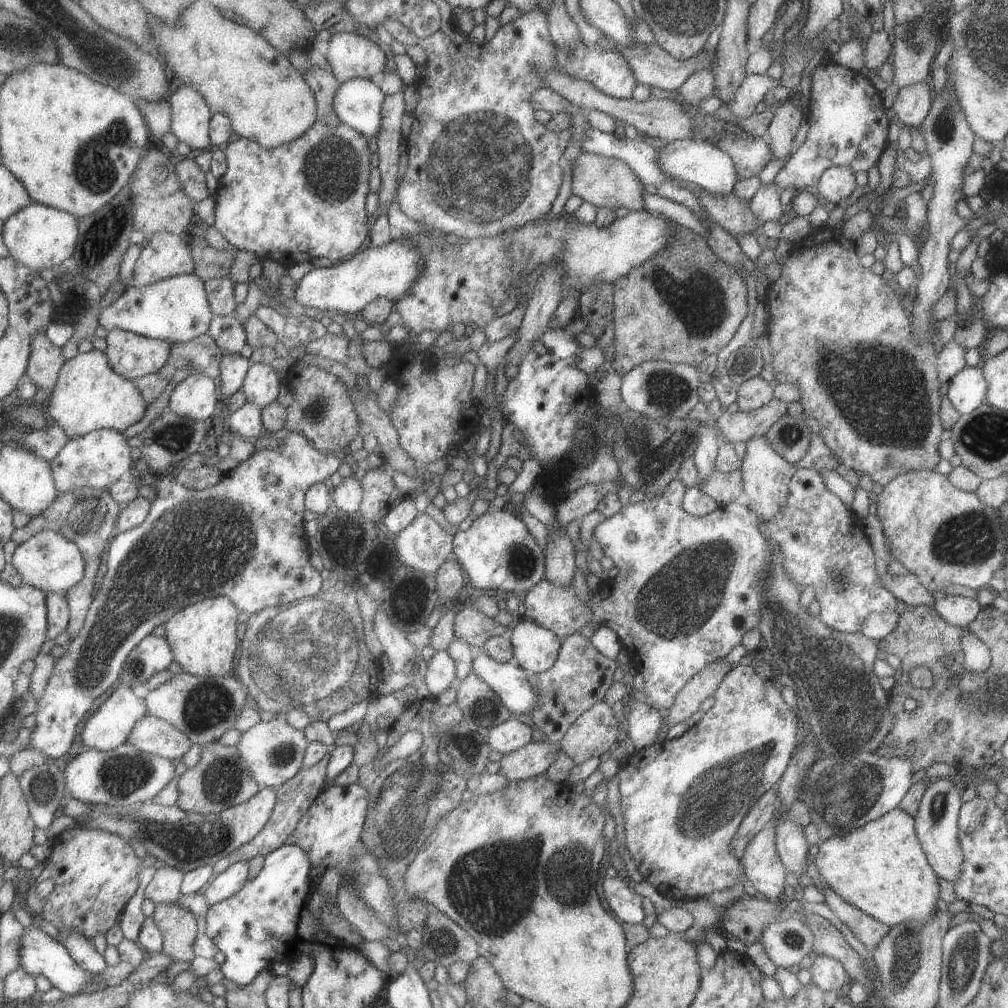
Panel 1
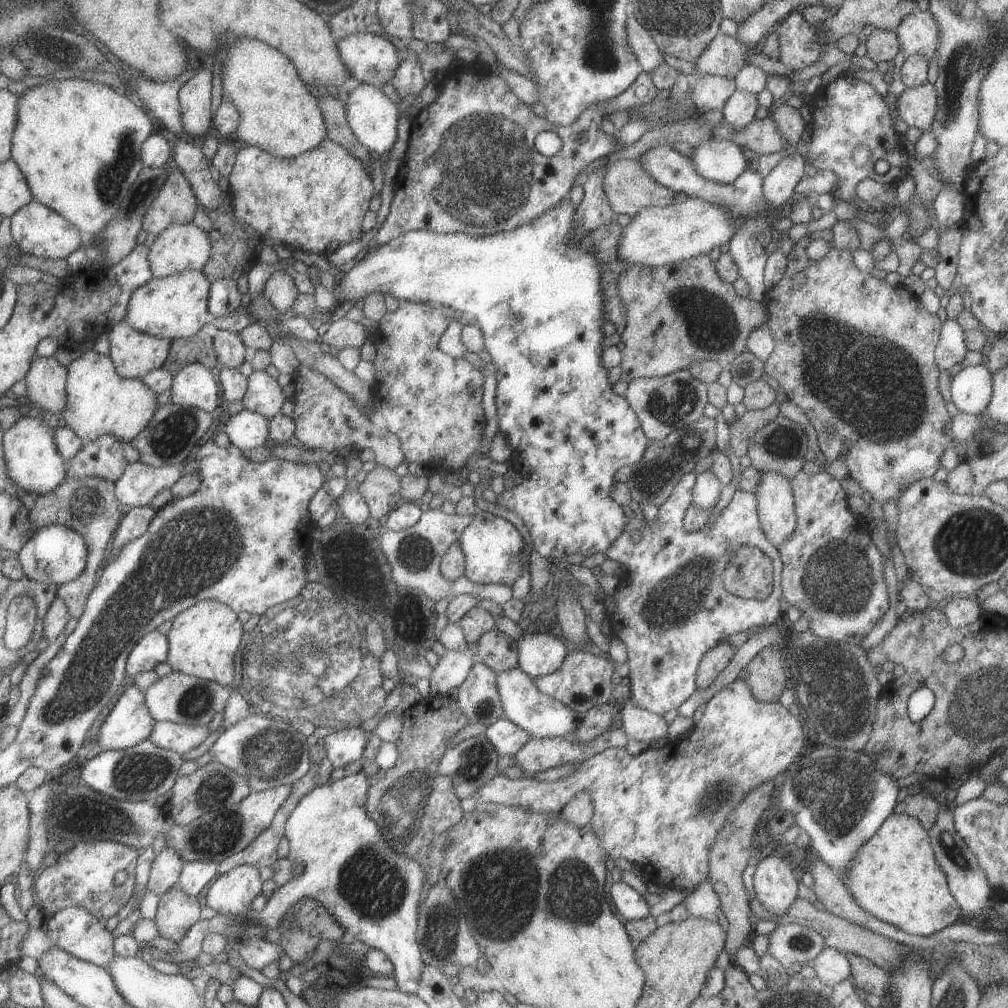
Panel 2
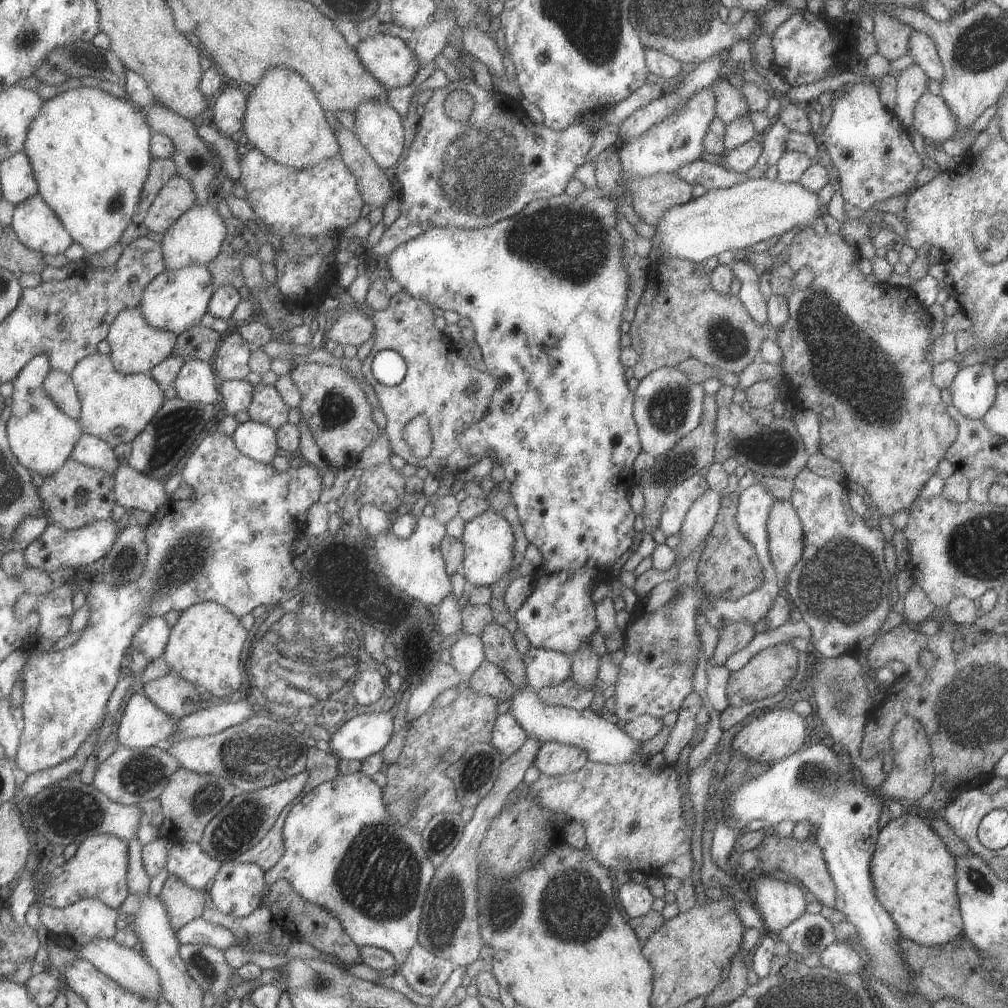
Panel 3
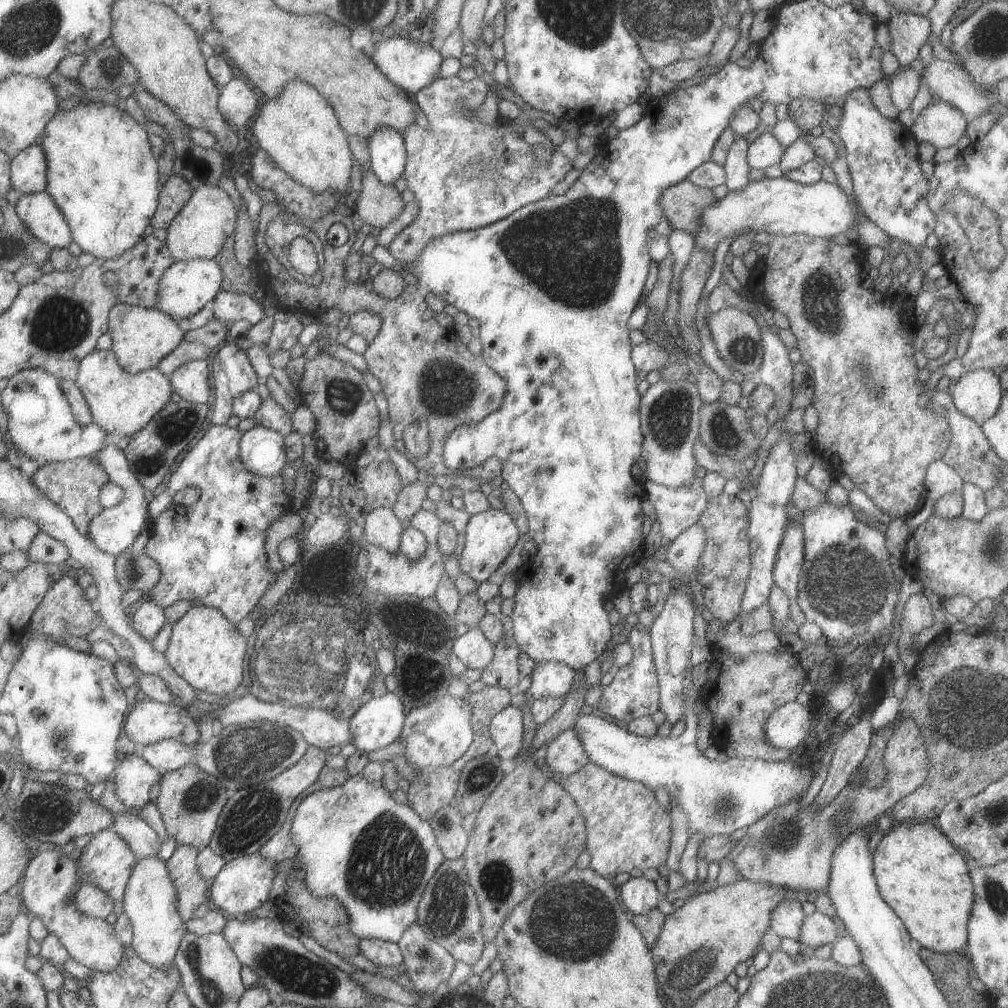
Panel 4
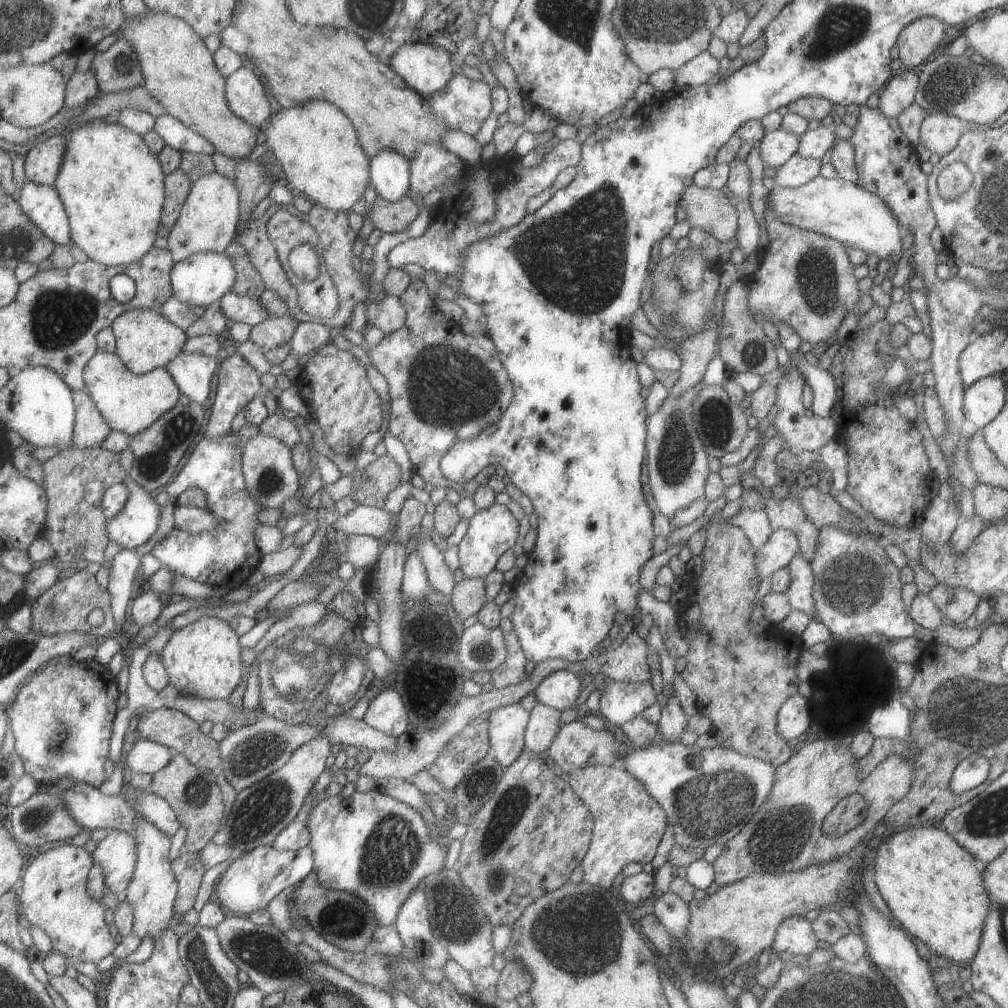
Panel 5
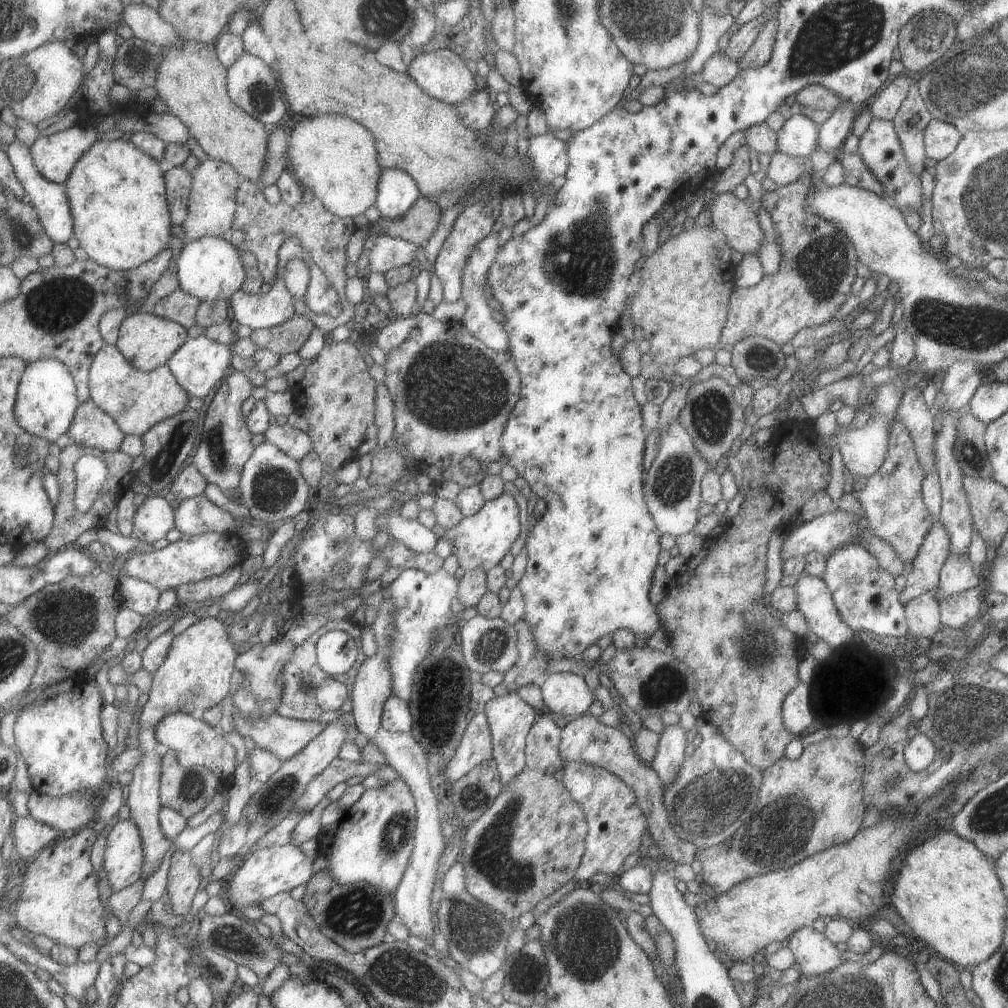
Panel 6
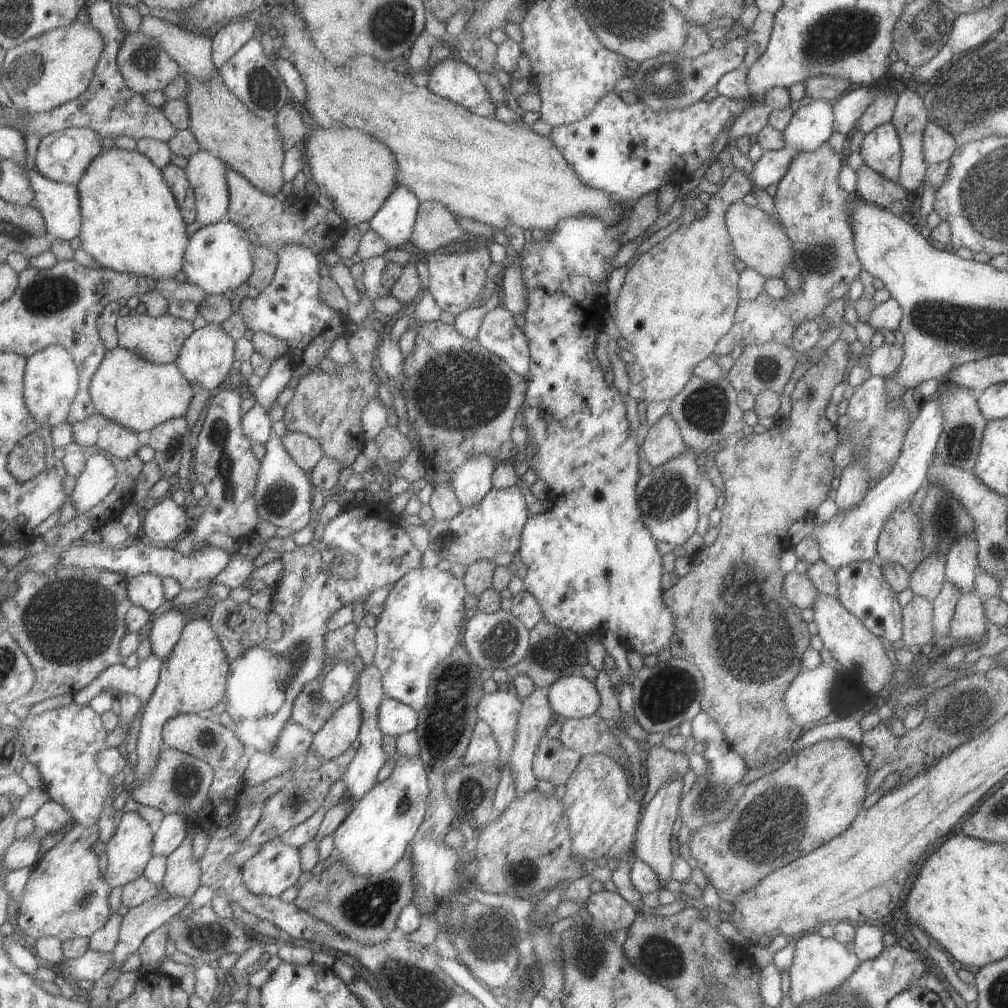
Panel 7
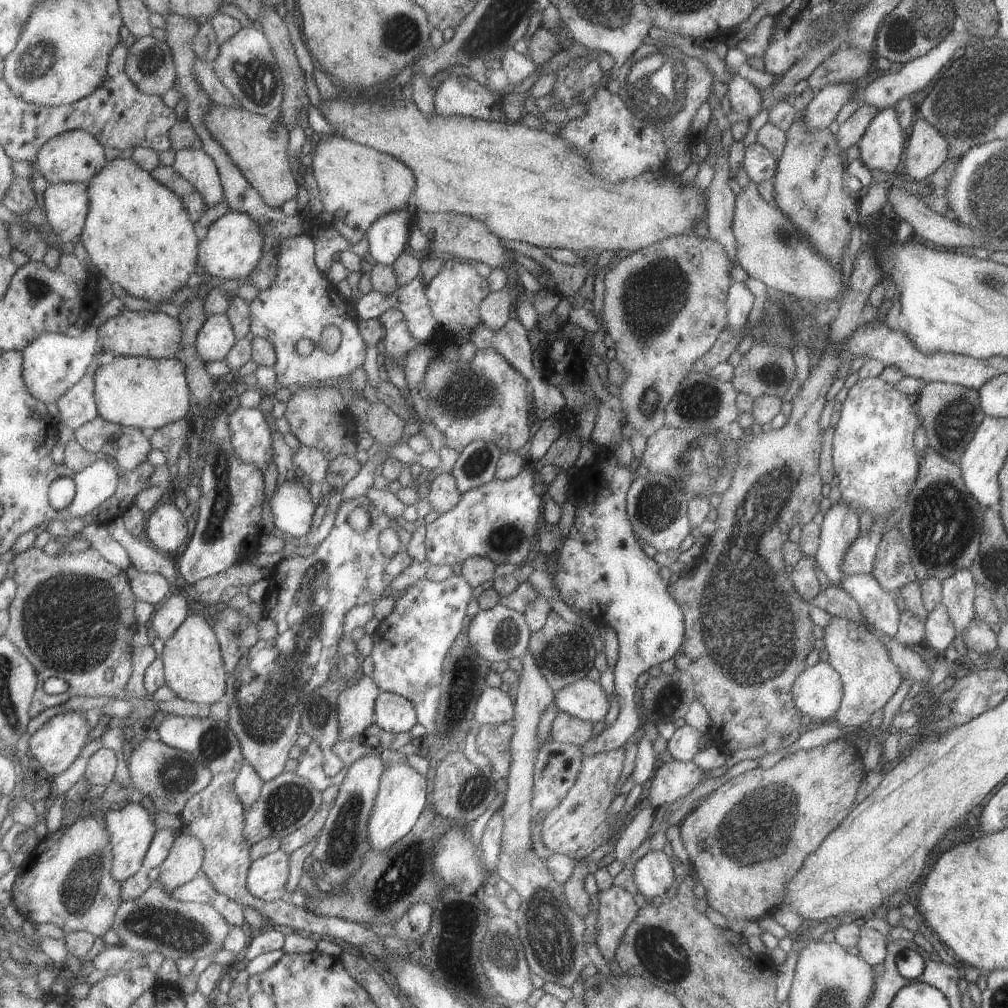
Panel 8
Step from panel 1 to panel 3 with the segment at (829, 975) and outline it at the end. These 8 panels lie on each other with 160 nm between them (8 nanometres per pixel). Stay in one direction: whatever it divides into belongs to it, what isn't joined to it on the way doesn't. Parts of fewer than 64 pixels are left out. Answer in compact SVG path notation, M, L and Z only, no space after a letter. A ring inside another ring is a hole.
M833 941L819 954L820 965L840 975L861 974L864 964L847 943Z

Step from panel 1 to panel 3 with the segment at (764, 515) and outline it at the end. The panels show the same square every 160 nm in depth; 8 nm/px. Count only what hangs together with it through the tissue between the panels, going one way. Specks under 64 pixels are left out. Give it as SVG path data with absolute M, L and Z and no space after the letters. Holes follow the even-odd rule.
M773 501L769 507L766 529L768 553L778 585L783 590L786 574L801 556L804 539L799 517L790 501Z

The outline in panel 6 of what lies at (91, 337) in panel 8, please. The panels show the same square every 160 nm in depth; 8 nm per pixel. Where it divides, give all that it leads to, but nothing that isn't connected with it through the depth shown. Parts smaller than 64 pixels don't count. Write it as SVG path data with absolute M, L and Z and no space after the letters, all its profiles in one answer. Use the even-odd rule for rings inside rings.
M43 358L29 363L22 377L16 401L16 416L27 432L55 443L69 433L79 406L77 382L71 368L59 358Z

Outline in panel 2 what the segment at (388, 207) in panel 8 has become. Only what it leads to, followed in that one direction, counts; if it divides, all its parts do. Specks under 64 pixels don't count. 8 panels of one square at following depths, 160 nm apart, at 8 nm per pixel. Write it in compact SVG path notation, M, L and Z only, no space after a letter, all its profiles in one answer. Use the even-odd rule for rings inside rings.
M239 38L223 62L222 100L232 102L241 113L236 135L249 145L257 145L272 155L293 158L319 146L328 137L328 126L319 98L309 93L296 64L273 46Z

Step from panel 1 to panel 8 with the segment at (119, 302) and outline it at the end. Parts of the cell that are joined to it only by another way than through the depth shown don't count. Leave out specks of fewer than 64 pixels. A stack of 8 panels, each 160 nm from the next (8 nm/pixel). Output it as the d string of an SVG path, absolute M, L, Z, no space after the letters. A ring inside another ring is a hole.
M230 211L208 227L208 233L200 240L198 268L207 276L217 276L225 281L246 279L257 268L264 253L264 232L247 213Z

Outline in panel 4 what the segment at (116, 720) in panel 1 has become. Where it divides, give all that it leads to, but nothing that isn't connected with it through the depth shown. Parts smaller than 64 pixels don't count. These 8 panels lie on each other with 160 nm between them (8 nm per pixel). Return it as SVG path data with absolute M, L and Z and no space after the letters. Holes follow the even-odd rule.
M145 698L133 706L124 724L126 734L136 747L162 741L163 739L175 739L188 745L196 743L204 734L199 733L197 719L191 718L191 714L172 703L162 703L158 700Z

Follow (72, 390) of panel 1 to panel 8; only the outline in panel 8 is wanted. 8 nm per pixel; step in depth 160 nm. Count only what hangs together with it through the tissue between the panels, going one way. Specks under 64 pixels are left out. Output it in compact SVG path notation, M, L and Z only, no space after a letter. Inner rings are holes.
M115 356L110 363L101 365L95 371L96 376L96 401L100 415L109 422L139 427L151 433L166 424L187 419L193 398L190 389L186 364L179 358L156 359L136 356Z

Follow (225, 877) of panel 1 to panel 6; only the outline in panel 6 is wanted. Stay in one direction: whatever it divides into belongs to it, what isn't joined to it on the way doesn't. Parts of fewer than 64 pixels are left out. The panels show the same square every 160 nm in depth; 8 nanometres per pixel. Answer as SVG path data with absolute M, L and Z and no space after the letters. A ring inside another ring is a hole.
M275 843L269 848L260 848L244 857L234 877L230 876L228 879L230 881L227 890L228 900L235 911L247 906L260 906L273 896L289 892L301 884L308 885L313 876L315 876L313 860L301 848L290 843L283 846Z

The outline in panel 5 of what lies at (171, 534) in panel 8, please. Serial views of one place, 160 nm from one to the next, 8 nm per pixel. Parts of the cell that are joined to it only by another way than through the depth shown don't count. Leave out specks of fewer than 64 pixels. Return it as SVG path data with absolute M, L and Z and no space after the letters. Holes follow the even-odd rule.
M129 474L124 482L130 490L130 495L121 512L118 512L116 517L107 519L107 534L111 542L114 541L123 549L135 549L137 546L145 544L157 532L159 519L163 518L163 511L162 507L155 502L155 494L149 492L143 485L131 478Z

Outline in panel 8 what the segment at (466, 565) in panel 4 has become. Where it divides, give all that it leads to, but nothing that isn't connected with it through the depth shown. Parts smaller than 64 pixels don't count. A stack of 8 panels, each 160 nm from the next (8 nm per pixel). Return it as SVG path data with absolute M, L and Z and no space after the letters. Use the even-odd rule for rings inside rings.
M524 470L507 480L493 479L489 484L462 494L461 502L449 512L441 514L431 524L427 525L426 540L428 558L432 564L453 565L463 564L468 558L480 556L490 558L497 564L510 563L516 568L521 567L525 556L536 544L537 516L543 511L543 504L533 492L533 471Z

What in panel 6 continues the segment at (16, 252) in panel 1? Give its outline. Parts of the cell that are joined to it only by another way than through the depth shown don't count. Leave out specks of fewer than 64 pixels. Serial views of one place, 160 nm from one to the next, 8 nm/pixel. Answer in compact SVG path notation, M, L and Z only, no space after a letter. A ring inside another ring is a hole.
M15 138L15 142L11 142L7 147L7 154L15 168L17 178L21 180L21 184L25 188L29 197L28 202L37 208L37 213L40 215L41 223L44 224L49 237L57 243L67 243L75 235L75 218L73 217L71 200L69 200L69 192L67 186L61 183L48 180L39 168L35 166L33 152L31 146L25 146L23 140Z

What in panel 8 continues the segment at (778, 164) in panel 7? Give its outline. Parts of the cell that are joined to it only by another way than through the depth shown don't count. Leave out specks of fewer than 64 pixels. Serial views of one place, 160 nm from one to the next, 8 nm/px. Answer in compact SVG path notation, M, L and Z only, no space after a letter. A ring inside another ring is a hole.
M756 142L744 148L742 168L751 182L757 185L761 180L773 179L778 160L764 146Z

